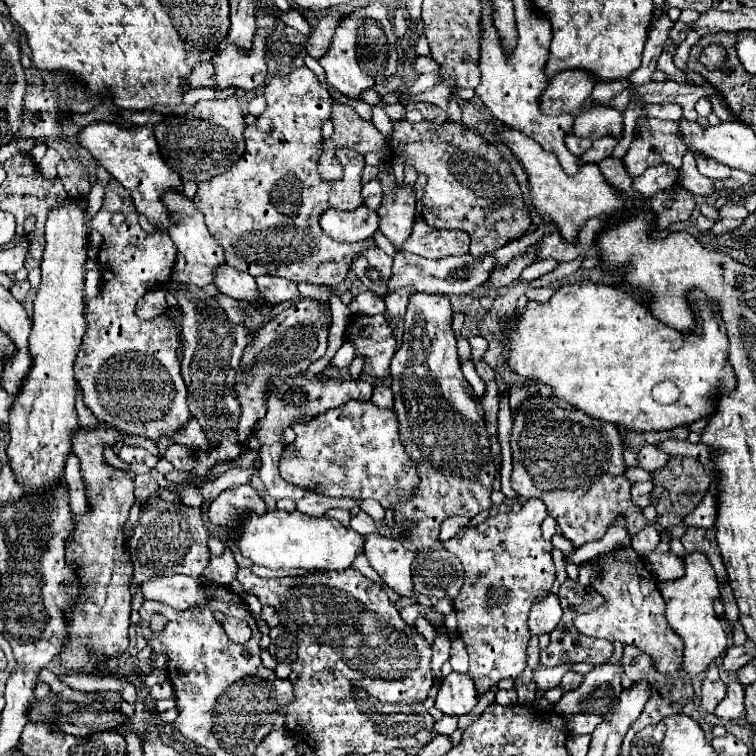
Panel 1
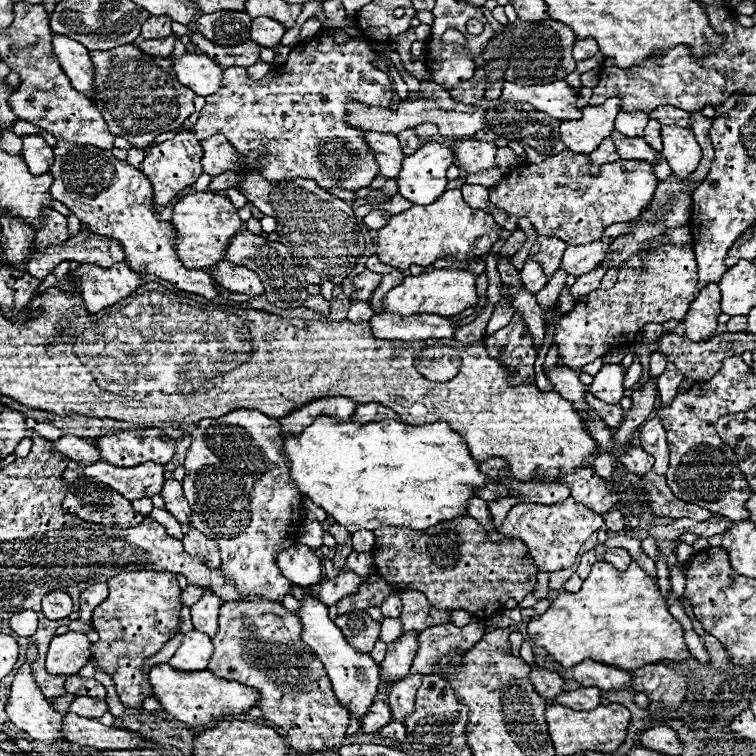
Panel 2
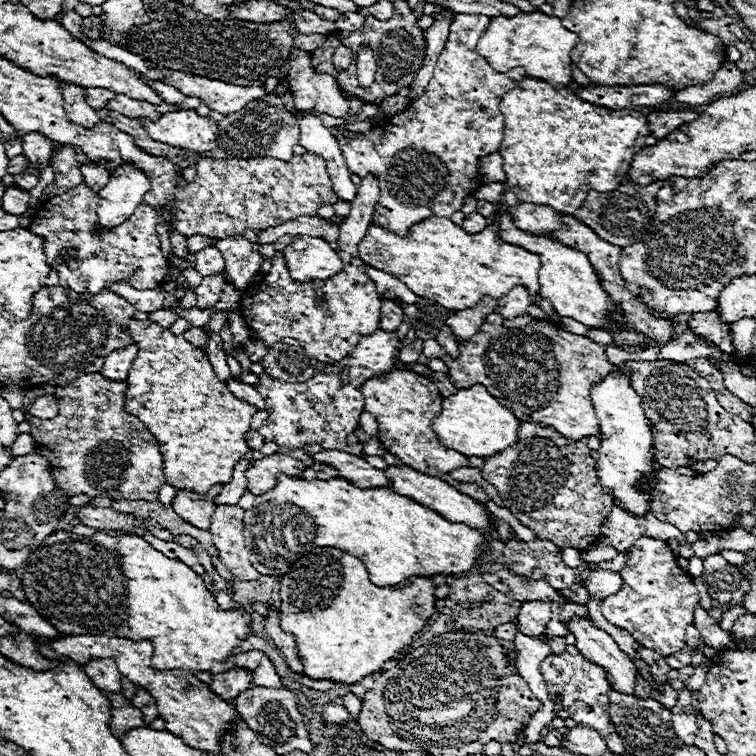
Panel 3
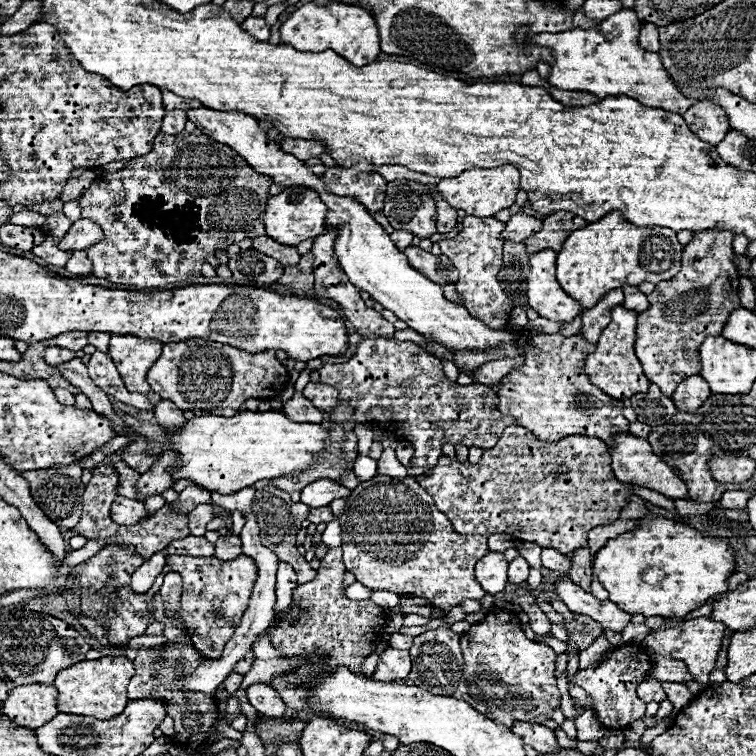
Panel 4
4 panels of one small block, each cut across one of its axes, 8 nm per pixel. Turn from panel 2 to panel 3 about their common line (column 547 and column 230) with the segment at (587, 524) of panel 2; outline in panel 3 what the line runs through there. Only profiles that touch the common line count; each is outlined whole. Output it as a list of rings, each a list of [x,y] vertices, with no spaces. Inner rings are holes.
[[[216,506],[210,522],[212,542],[224,566],[238,580],[256,580],[260,574],[248,562],[250,552],[244,546],[244,510],[240,506]]]

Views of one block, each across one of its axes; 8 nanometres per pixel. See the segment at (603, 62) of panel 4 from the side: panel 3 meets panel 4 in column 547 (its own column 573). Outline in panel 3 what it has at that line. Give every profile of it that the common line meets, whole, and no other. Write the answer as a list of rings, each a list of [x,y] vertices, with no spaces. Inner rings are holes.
[[[520,12],[516,16],[494,16],[484,30],[476,52],[484,54],[494,70],[512,70],[516,66],[524,68],[528,76],[542,78],[554,86],[568,86],[572,80],[570,72],[570,52],[578,44],[578,34],[566,30],[562,20],[556,16],[546,16],[542,12]]]

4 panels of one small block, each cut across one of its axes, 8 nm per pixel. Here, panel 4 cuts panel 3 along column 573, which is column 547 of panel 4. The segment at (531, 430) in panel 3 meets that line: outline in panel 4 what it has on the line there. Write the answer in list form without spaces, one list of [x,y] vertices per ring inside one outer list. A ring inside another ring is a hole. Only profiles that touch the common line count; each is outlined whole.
[[[508,426],[498,444],[492,450],[484,450],[478,464],[470,464],[468,460],[458,462],[456,456],[440,456],[430,474],[420,476],[418,482],[428,490],[436,508],[446,514],[458,534],[490,536],[506,532],[514,538],[536,542],[542,548],[556,548],[562,554],[570,554],[572,550],[586,546],[586,538],[592,528],[616,522],[620,518],[620,510],[634,494],[632,484],[624,484],[614,478],[608,446],[600,442],[600,438],[568,436],[560,442],[542,442],[520,426]]]

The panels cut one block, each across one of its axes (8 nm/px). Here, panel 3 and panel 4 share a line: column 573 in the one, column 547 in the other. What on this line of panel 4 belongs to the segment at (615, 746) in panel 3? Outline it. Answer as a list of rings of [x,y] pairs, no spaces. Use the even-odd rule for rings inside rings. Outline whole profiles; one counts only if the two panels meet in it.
[[[492,606],[486,618],[460,638],[464,670],[454,696],[472,704],[480,714],[498,724],[512,726],[514,720],[542,724],[560,708],[560,692],[554,678],[556,654],[546,644],[528,640],[516,612]]]

